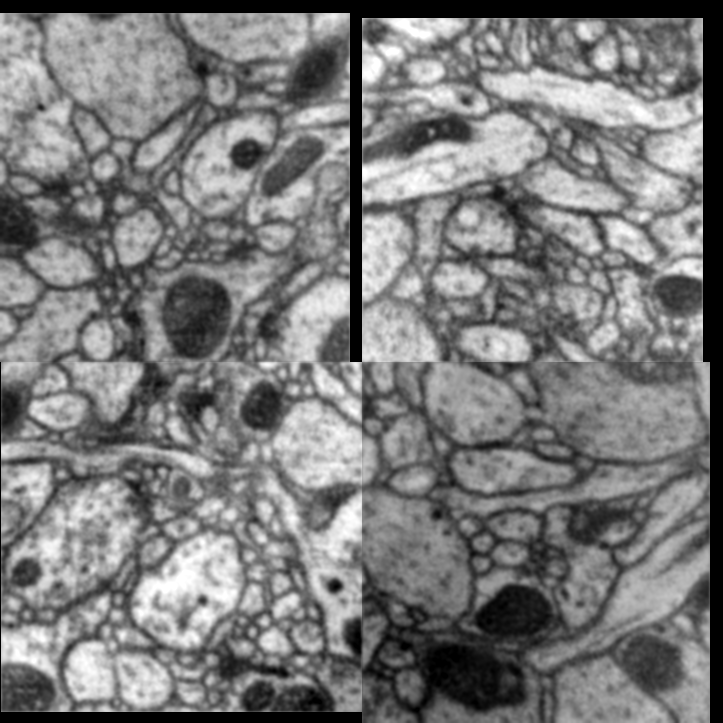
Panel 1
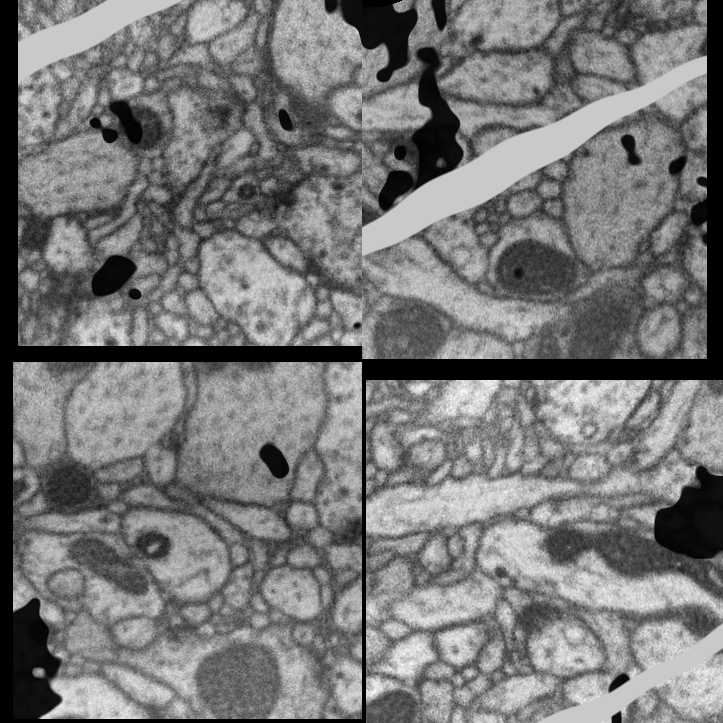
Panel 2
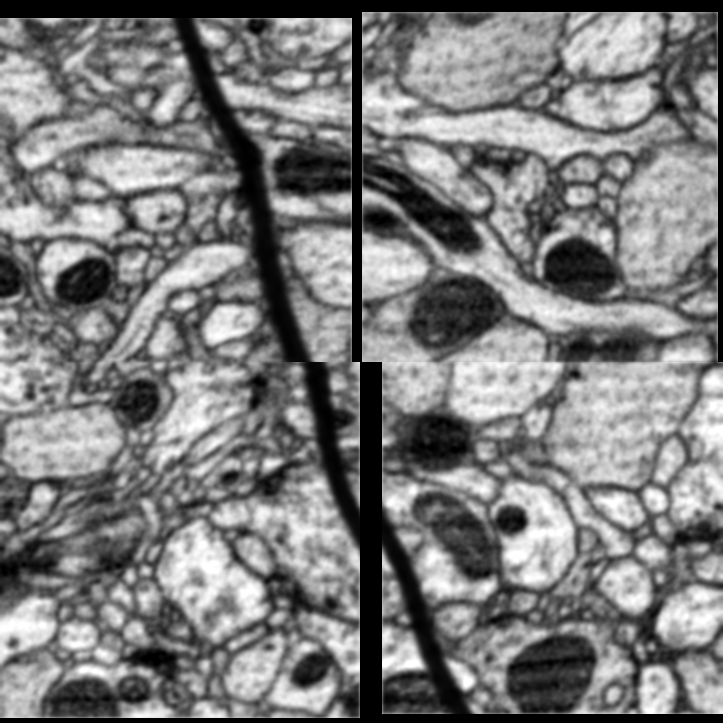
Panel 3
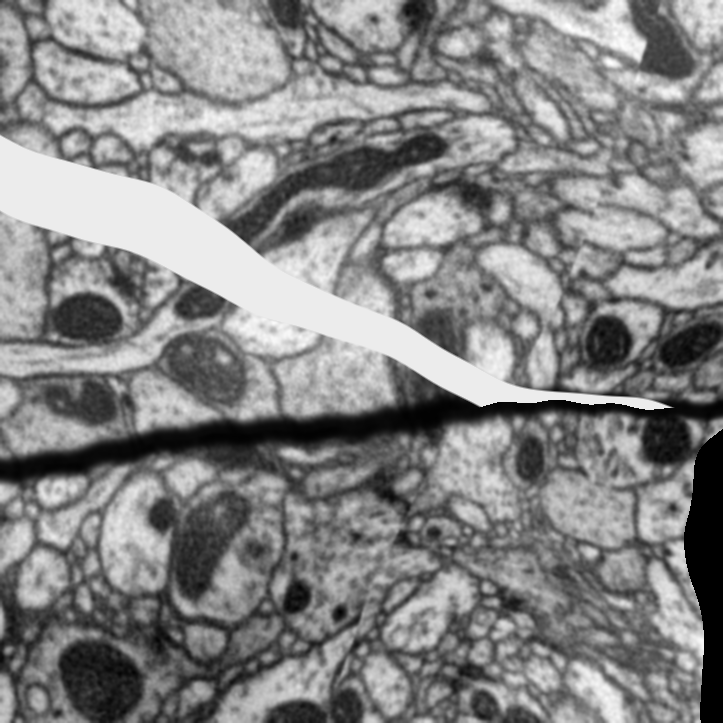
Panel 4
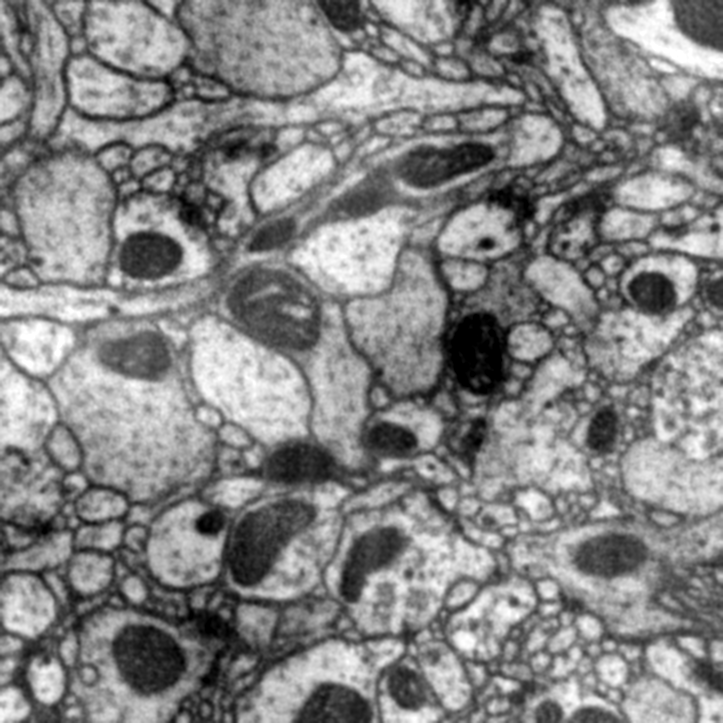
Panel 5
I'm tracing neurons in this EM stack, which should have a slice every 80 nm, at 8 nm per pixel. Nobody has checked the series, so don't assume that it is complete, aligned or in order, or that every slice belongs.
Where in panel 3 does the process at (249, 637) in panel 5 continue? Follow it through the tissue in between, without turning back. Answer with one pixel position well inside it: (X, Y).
(456, 620)

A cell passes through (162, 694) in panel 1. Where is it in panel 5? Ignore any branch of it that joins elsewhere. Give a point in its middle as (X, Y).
(443, 671)

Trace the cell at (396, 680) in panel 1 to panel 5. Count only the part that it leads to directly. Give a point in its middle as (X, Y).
(38, 346)

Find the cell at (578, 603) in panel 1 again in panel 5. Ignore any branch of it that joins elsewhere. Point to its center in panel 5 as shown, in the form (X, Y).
(227, 172)

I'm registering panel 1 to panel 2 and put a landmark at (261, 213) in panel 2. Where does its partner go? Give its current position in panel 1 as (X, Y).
(171, 512)

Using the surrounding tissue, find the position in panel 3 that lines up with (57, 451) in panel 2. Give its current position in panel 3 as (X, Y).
(437, 391)

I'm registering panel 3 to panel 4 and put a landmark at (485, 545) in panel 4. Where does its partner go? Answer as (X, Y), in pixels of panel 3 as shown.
(170, 497)

